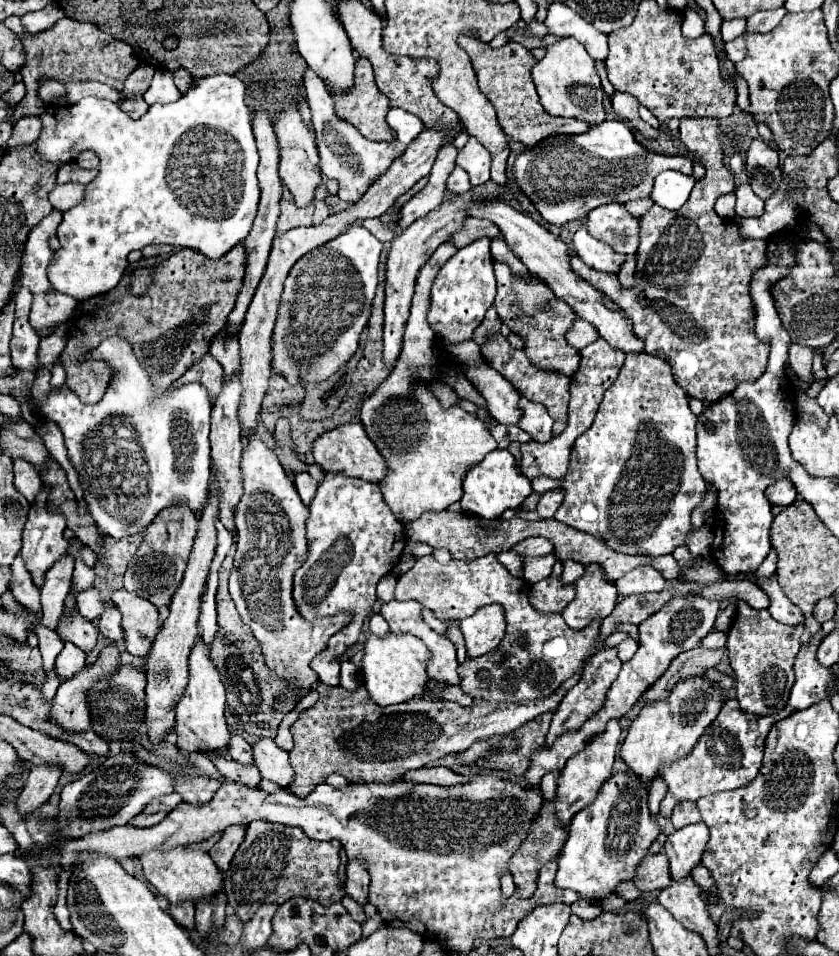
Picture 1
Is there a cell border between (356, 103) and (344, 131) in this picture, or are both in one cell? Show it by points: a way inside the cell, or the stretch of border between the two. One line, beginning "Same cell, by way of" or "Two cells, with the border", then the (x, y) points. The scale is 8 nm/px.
Two cells, with the border (332, 95), (338, 116), (342, 117), (346, 122), (353, 124), (362, 133), (362, 136), (370, 140), (384, 142), (393, 142), (395, 139)

